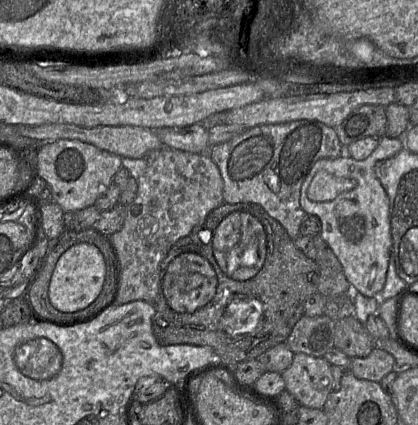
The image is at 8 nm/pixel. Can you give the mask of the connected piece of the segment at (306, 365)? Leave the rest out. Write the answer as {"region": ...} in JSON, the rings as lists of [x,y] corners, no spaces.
{"region":[[[294,353],[292,363],[281,372],[285,389],[299,405],[322,409],[333,390],[331,364],[324,357]]]}

